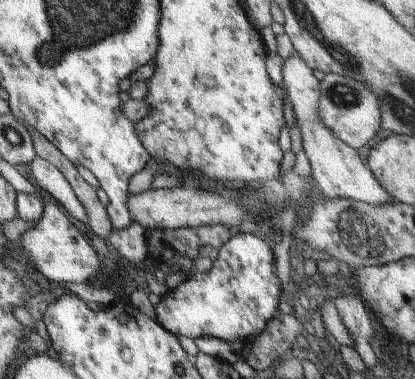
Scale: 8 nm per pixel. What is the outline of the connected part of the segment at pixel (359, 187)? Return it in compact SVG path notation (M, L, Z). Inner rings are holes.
M294 53L289 59L285 60L282 73L284 76L283 84L286 87L288 99L292 104L300 128L303 150L308 156L310 165L312 165L311 176L320 186L321 197L324 199L344 198L350 199L350 201L370 203L370 205L394 203L394 197L382 188L370 169L362 163L358 151L336 138L336 135L320 121L320 115L318 115L320 81L314 77L312 69L306 67L306 63Z

